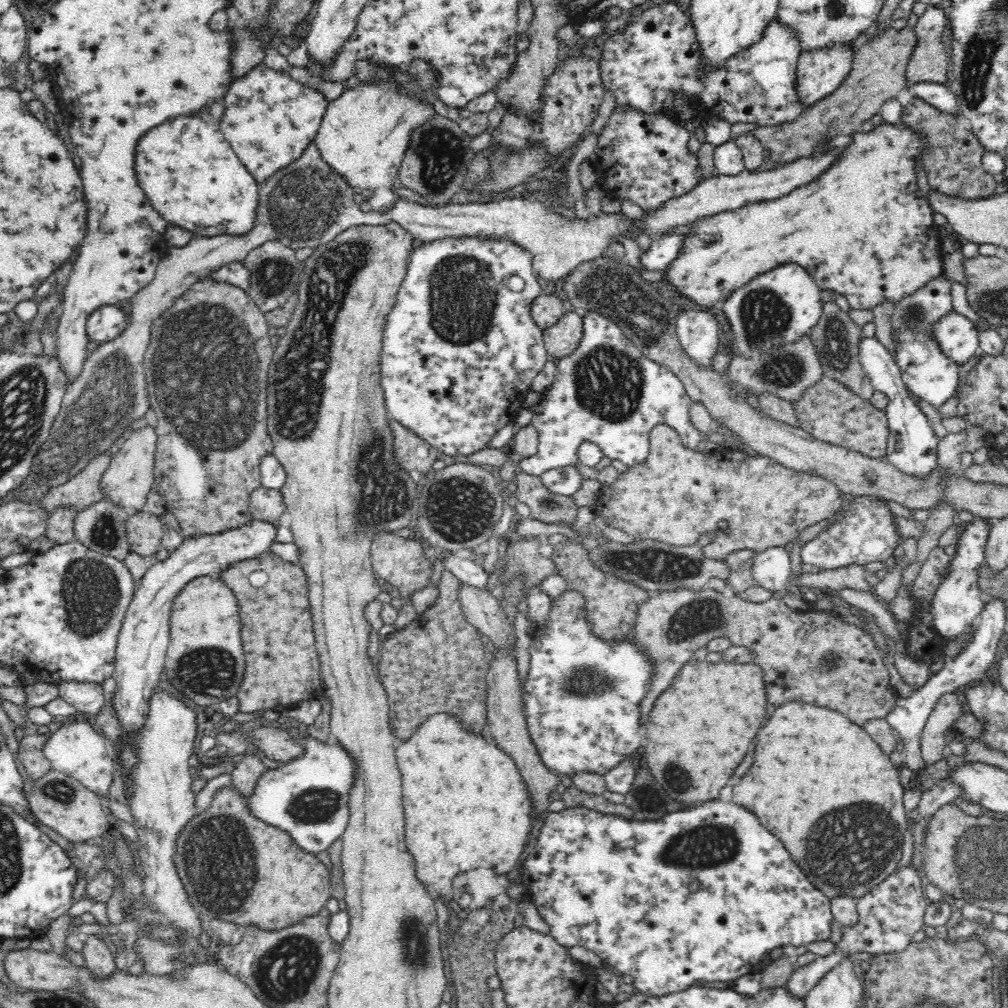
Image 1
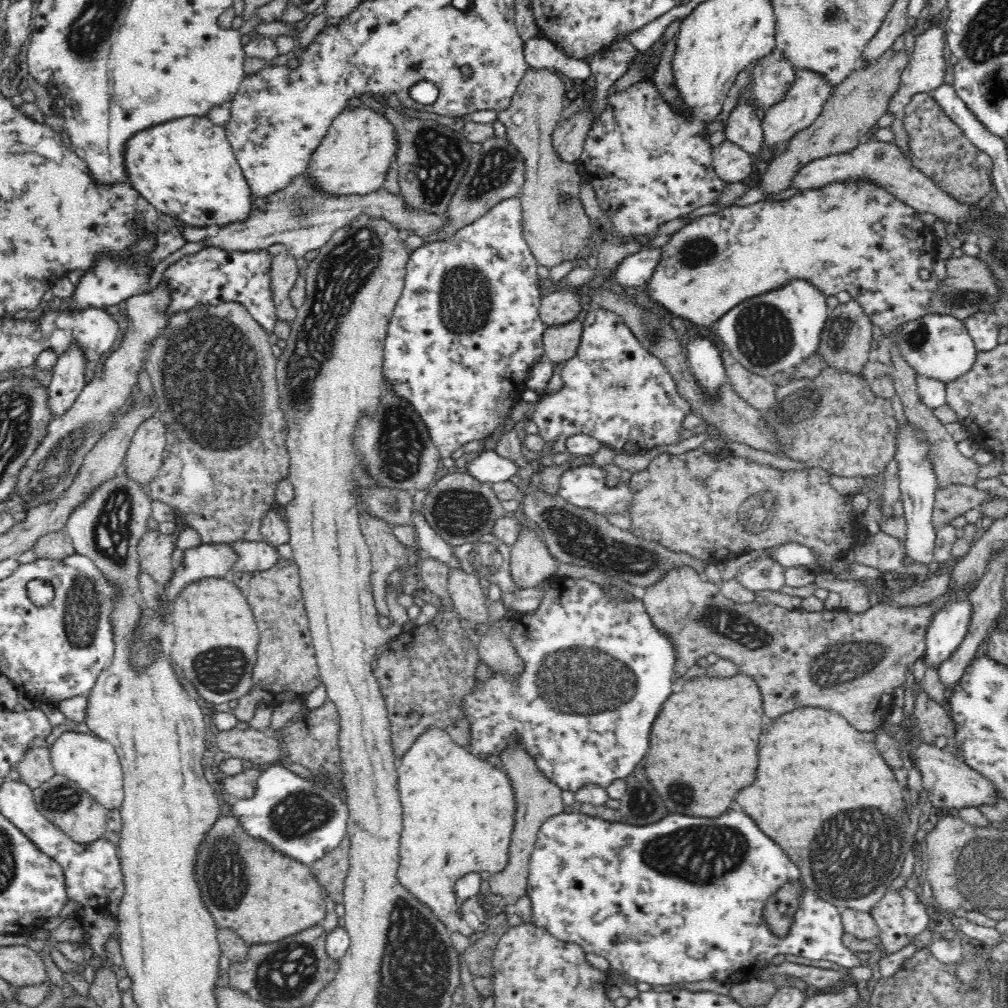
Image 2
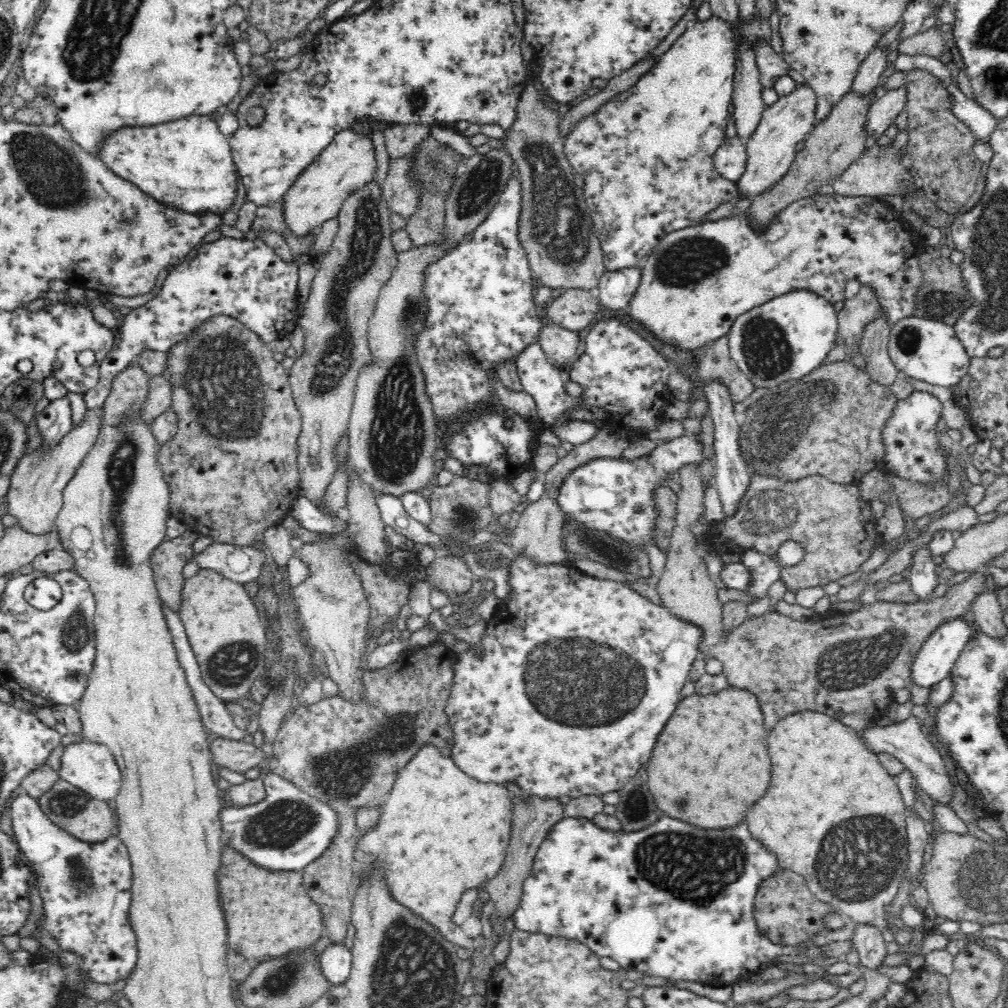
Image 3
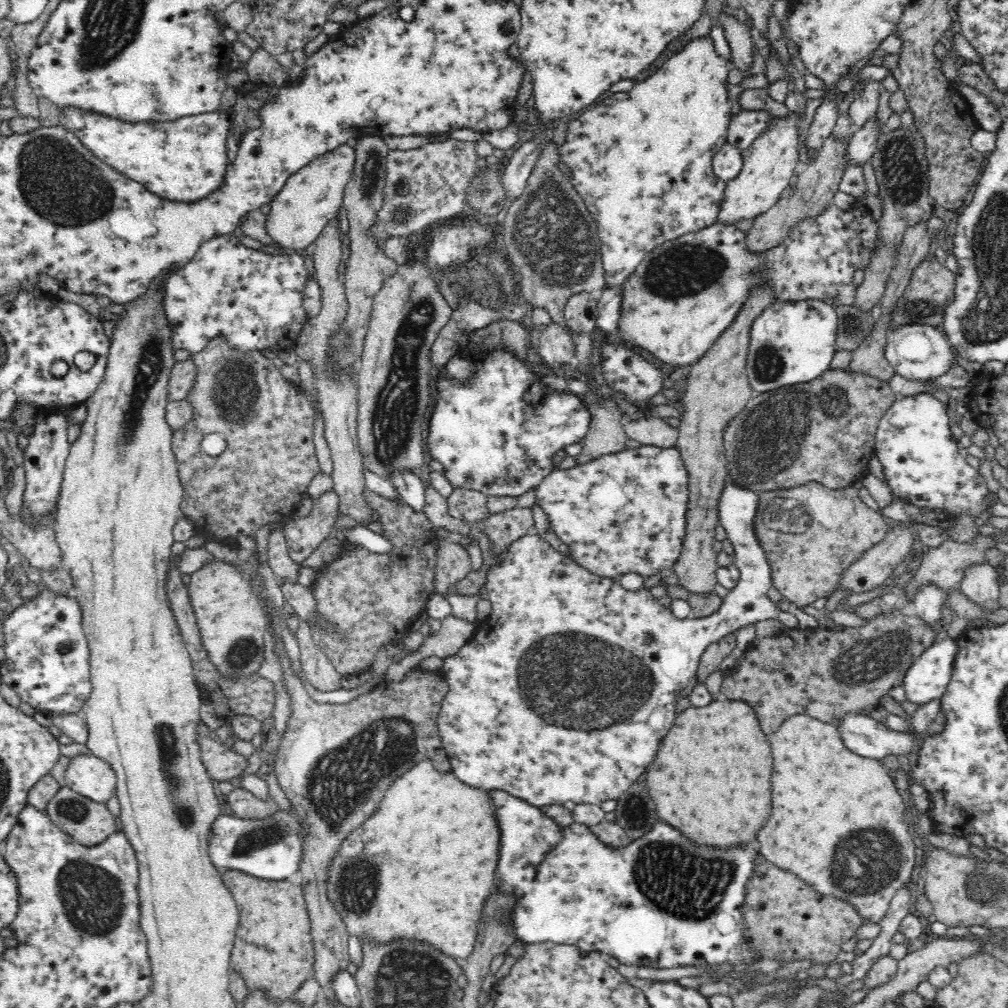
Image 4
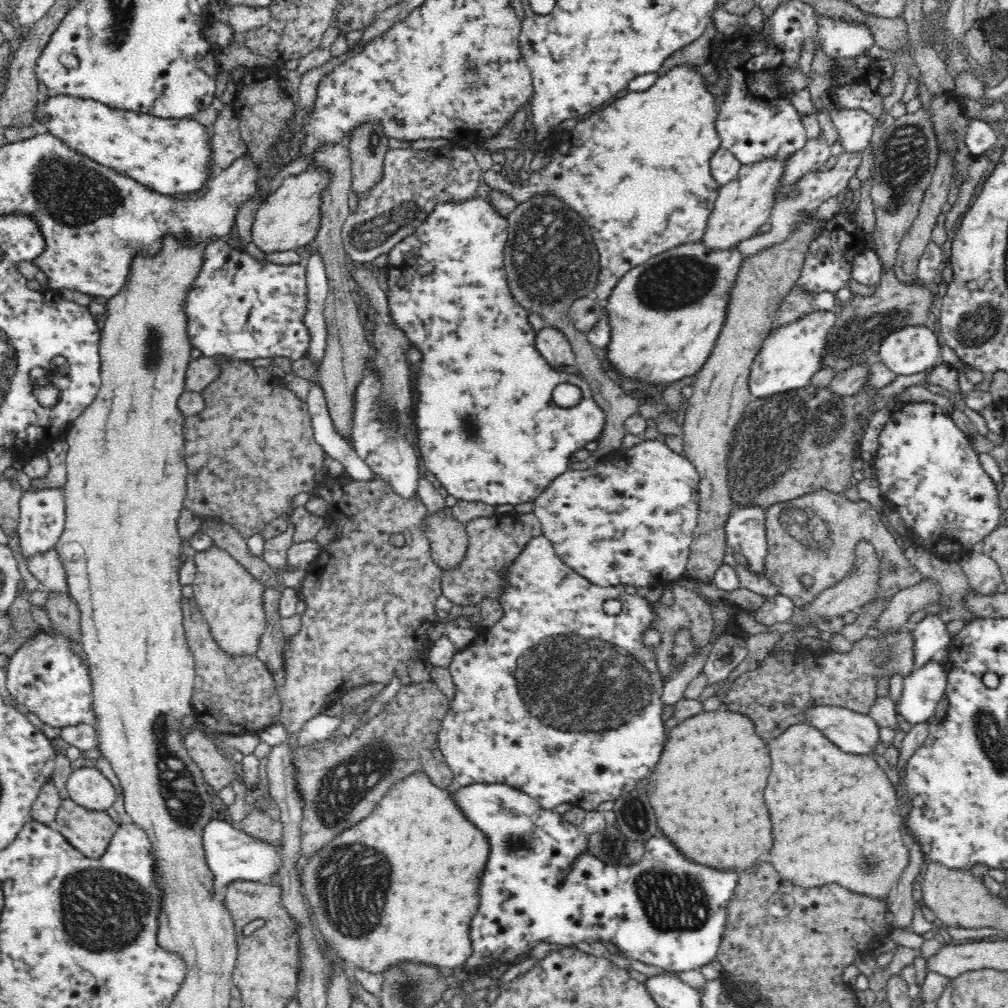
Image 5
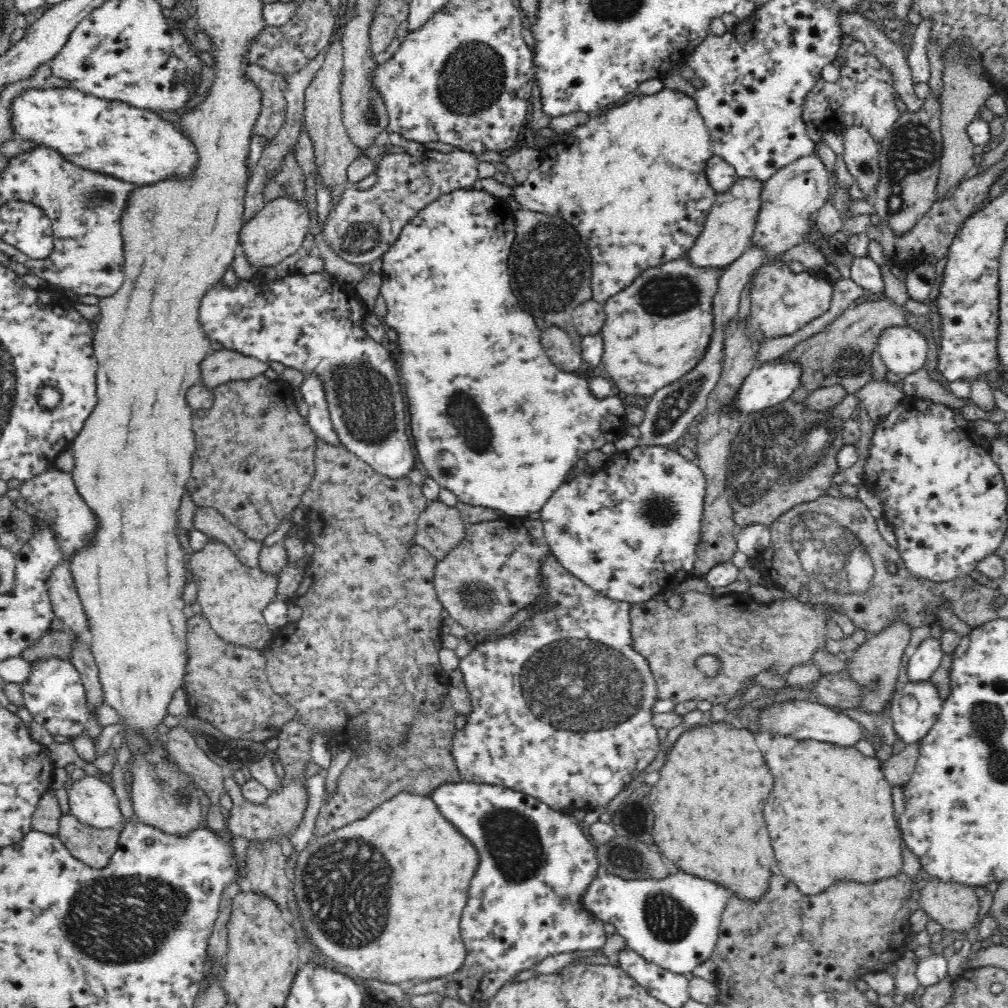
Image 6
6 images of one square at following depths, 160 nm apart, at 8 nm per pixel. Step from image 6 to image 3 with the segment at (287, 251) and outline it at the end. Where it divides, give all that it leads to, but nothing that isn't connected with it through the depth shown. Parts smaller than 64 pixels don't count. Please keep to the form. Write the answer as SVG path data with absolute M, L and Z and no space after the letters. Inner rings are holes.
M353 126L340 130L284 194L281 200L284 201L286 223L294 233L304 236L310 229L318 228L326 220L336 217L346 198L375 180L376 146L367 127Z

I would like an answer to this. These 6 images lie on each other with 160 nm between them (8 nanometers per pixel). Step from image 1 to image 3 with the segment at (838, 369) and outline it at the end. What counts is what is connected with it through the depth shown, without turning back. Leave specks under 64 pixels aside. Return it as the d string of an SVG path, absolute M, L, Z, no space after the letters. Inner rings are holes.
M860 286L850 300L844 300L843 309L837 312L836 344L859 346L866 326L877 321L879 312L873 290L869 286Z

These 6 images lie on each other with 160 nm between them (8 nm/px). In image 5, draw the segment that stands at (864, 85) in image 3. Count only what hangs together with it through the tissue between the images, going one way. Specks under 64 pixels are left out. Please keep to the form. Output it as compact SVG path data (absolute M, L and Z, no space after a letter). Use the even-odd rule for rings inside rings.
M838 104L829 115L846 152L864 152L876 126L876 119L865 108Z

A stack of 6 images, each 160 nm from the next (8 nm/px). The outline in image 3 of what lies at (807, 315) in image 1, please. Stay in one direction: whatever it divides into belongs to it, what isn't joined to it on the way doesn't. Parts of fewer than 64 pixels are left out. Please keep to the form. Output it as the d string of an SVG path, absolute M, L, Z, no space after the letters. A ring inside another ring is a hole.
M796 289L739 314L725 334L727 353L758 388L770 390L815 370L833 348L837 330L834 304L808 289Z

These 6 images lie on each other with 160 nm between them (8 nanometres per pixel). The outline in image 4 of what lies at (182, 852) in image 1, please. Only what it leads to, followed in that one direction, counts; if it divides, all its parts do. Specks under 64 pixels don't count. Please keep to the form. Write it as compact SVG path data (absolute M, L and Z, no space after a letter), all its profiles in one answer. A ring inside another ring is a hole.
M221 870L238 909L238 926L231 950L231 967L242 973L250 990L262 987L274 999L287 999L303 982L314 976L314 939L303 886L284 879L275 881L252 876L242 870Z

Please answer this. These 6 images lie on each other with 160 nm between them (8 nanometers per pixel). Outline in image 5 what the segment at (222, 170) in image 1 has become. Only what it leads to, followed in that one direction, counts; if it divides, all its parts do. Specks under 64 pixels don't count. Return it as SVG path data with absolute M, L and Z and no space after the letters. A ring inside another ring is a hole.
M51 94L47 99L41 98L37 122L98 164L110 166L154 192L166 196L198 194L210 180L214 128L198 120L154 118L110 108L91 99Z

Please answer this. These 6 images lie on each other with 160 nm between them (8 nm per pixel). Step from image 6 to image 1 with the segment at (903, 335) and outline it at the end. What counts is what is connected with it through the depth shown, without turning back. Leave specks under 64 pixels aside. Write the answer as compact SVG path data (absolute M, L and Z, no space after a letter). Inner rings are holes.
M958 312L946 314L934 326L934 337L944 349L944 353L950 355L959 365L968 362L979 353L978 326Z

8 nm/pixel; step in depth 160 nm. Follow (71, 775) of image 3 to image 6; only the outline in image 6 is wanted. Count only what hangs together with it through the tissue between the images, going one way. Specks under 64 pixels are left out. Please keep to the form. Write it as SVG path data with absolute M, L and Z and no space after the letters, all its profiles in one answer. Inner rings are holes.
M83 775L67 790L70 811L84 823L122 829L127 821L120 813L118 798L108 779Z

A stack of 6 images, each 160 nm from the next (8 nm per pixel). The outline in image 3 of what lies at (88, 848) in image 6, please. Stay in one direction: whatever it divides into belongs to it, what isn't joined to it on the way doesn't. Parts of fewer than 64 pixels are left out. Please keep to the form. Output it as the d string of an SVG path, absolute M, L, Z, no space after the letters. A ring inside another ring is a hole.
M59 778L41 797L37 798L44 814L60 828L82 842L102 842L112 835L113 814L106 801L91 797L86 791Z

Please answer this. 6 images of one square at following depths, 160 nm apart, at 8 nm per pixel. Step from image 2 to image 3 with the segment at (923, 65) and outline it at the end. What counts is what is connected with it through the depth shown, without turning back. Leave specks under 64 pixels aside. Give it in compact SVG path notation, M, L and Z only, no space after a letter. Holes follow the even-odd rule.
M904 84L897 89L889 90L881 98L875 99L867 123L869 136L882 136L890 126L895 124L900 112L905 111L907 96L908 87Z

